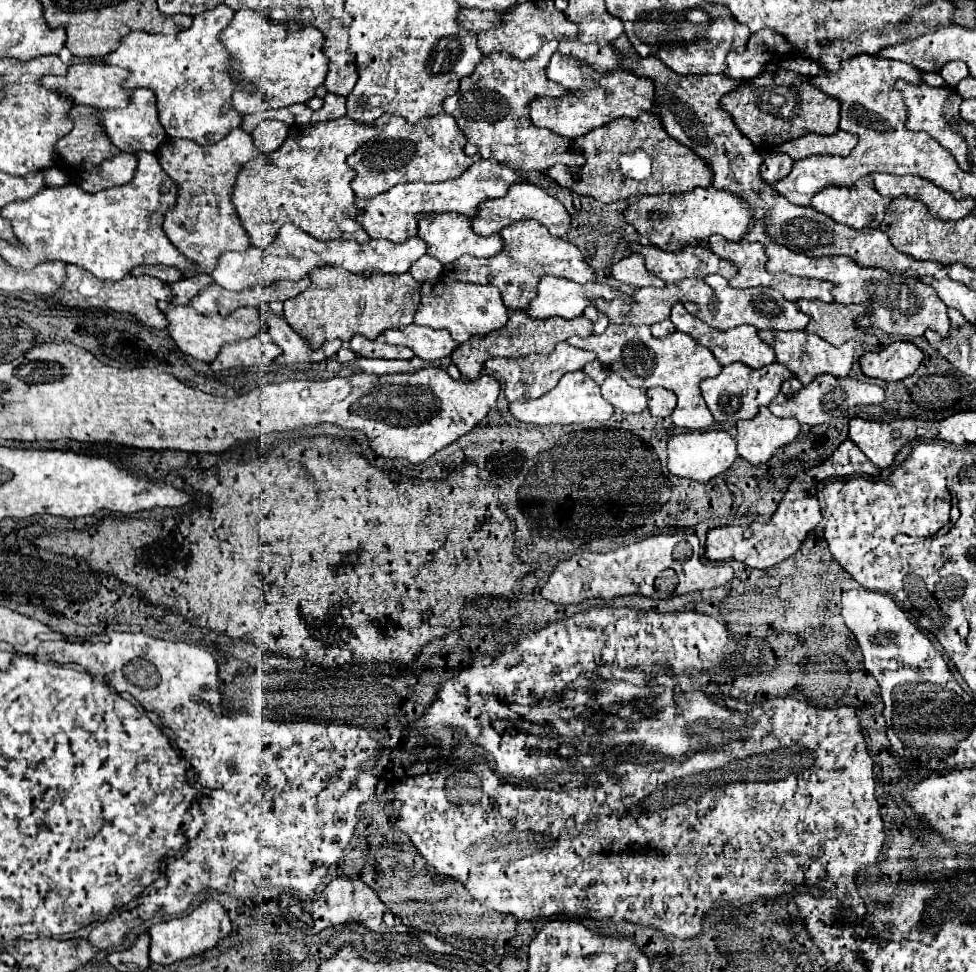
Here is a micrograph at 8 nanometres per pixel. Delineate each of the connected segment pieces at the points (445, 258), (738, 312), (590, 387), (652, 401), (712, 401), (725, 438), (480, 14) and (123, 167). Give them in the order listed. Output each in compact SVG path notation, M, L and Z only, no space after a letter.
M430 215L430 217L420 217L418 219L418 237L428 245L428 255L438 259L440 263L452 263L464 253L470 253L472 257L494 257L502 251L504 243L500 235L490 235L490 237L480 237L472 231L470 219L462 215Z
M708 275L704 279L718 295L718 301L710 307L708 317L698 317L704 323L708 323L714 329L734 329L738 325L752 325L756 329L778 329L778 331L798 331L808 325L808 315L798 309L796 303L790 303L778 293L776 289L770 287L752 287L752 289L734 289L728 285L728 281L720 275Z
M574 371L566 373L558 385L542 395L540 399L534 401L522 401L522 403L512 403L510 413L530 425L550 425L550 423L588 423L588 421L606 421L612 417L614 409L610 403L606 403L600 395L600 387L584 373L584 371Z
M654 387L654 389L646 391L646 397L648 397L648 409L652 415L656 415L656 417L672 415L672 411L676 407L676 395L672 391Z
M732 363L732 365L726 365L718 377L704 379L700 383L700 389L702 389L702 397L706 399L708 409L714 415L714 421L732 425L740 419L754 417L762 405L768 405L780 393L782 383L792 377L794 373L780 363L772 363L762 369L750 369L742 363Z
M698 431L674 435L668 441L668 469L682 479L708 483L712 477L722 475L736 461L736 441L726 431Z
M476 7L472 9L462 9L460 11L460 17L458 17L458 23L468 29L468 31L482 31L482 29L492 29L492 27L498 27L502 21L498 19L498 13L496 11L478 11Z
M120 153L118 157L102 163L98 171L92 171L90 175L80 175L76 179L76 185L80 185L88 193L98 193L100 189L124 185L126 181L132 181L136 165L138 157L134 153Z

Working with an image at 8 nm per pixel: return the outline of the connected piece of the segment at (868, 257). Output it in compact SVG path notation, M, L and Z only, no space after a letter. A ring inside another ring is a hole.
M620 37L618 41L614 41L614 49L618 49L622 53L622 57L624 57L622 65L626 69L630 69L636 75L642 75L642 77L648 77L648 79L654 81L656 93L658 93L658 101L660 101L660 105L656 107L660 111L660 117L668 119L668 117L674 115L674 121L662 121L664 129L668 131L668 135L674 137L678 143L690 147L696 155L700 155L702 159L706 159L712 165L712 171L714 171L714 183L712 183L712 187L714 189L728 189L728 191L740 195L740 197L748 199L748 203L752 205L754 215L766 223L766 233L770 237L774 237L778 245L784 245L784 247L788 247L794 253L804 253L804 255L810 255L810 257L840 257L840 255L844 255L844 257L854 259L862 267L882 267L884 271L890 271L894 275L904 275L906 273L910 277L920 277L920 279L934 277L942 269L940 263L934 263L934 261L916 261L914 257L896 251L892 247L888 235L884 231L876 229L876 227L864 227L862 231L858 231L858 229L834 223L834 219L830 219L828 215L822 215L822 213L814 211L814 207L798 207L798 205L788 203L786 199L782 199L782 195L778 195L774 189L770 189L770 185L762 183L762 179L760 179L760 165L762 165L760 153L750 143L750 139L746 139L738 131L738 127L734 125L734 119L720 107L720 97L724 93L734 91L734 87L738 87L742 83L740 79L730 79L728 75L678 75L678 73L672 73L666 65L662 65L652 55L646 57L646 59L638 57L638 53L634 51L634 47L630 45L630 41L626 37Z

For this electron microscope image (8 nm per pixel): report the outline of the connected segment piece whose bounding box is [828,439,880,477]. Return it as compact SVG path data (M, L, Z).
M846 439L834 455L828 459L828 465L832 467L832 475L854 475L854 473L866 473L866 475L880 475L880 469L852 443Z

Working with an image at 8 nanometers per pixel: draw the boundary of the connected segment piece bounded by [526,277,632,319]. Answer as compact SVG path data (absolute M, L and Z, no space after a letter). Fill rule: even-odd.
M542 277L538 283L538 297L526 309L534 319L546 317L564 317L574 319L584 313L588 305L596 299L622 299L632 301L632 295L618 291L606 283L586 283L578 285L560 277Z

